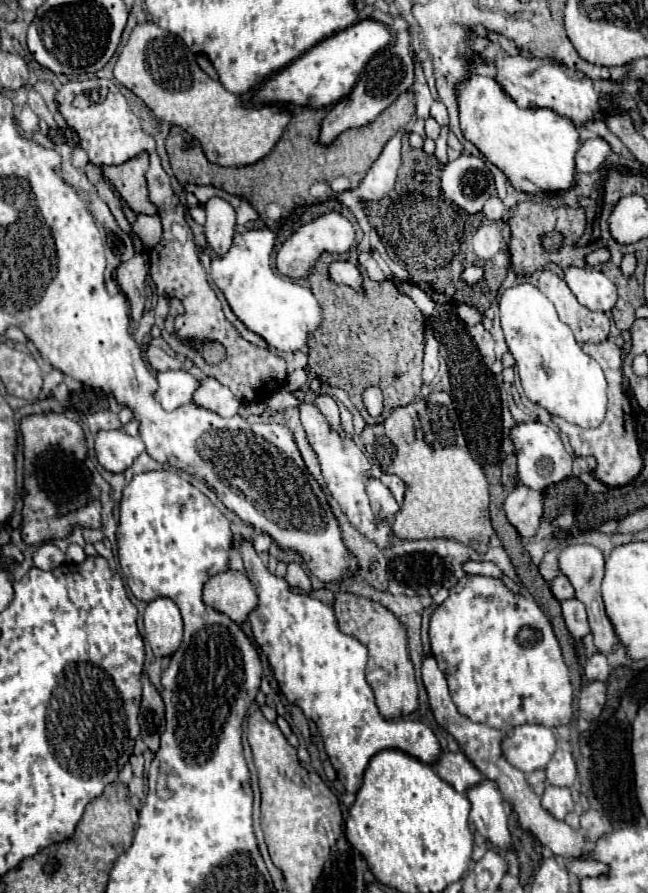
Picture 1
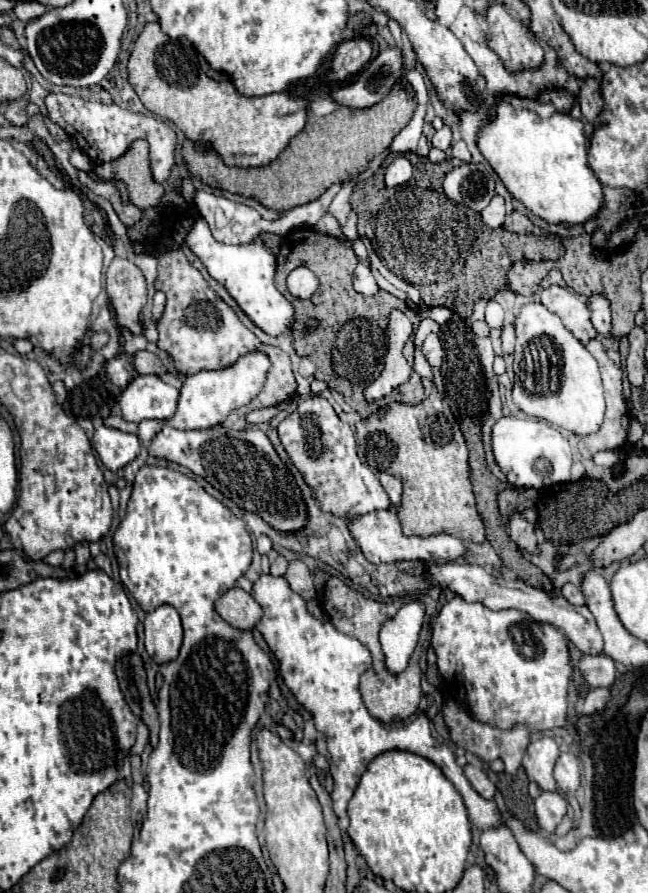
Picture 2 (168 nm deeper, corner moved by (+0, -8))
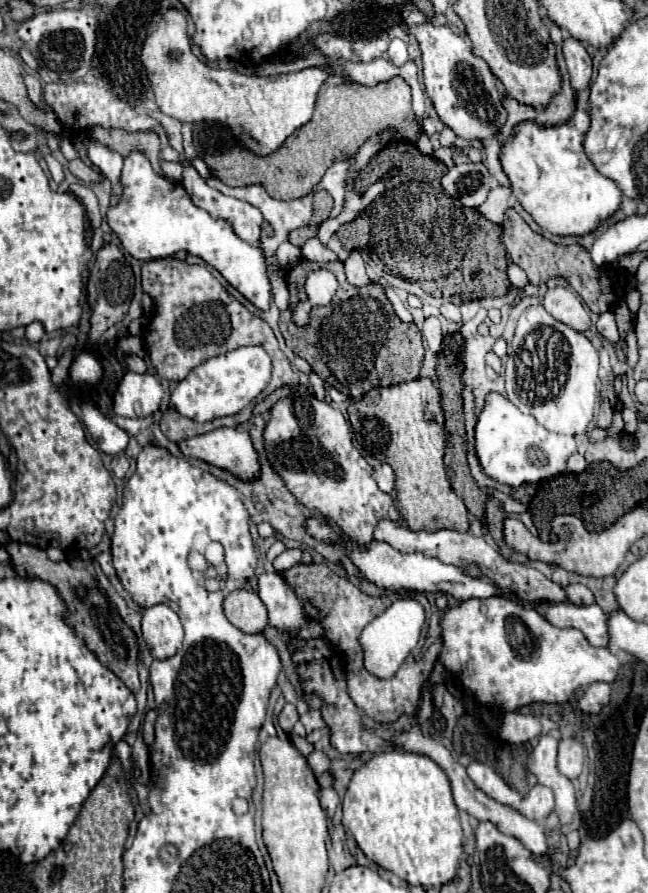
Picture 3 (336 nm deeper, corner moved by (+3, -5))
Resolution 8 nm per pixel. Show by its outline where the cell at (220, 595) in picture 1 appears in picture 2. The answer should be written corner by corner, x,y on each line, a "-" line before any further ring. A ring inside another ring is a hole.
232,587
216,601
216,613
236,629
250,631
262,617
262,607
240,587

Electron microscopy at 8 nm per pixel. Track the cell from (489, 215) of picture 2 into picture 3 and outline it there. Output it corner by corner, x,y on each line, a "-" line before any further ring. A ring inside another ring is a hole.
497,186
497,188
493,188
493,190
489,192
489,196
487,196
487,200
479,206
479,212
481,212
487,220
491,220
491,222
495,222
495,224
501,224
501,222
503,222
503,214
505,214
505,210
507,210
509,194
511,194
511,188
507,188
507,186

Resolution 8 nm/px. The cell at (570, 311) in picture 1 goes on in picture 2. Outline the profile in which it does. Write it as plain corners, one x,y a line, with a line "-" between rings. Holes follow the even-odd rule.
552,285
542,291
542,305
556,313
564,327
572,331
572,335
582,343
588,345
590,339
594,339
598,333
594,325
590,323
590,311
586,305
586,297
576,295
568,288

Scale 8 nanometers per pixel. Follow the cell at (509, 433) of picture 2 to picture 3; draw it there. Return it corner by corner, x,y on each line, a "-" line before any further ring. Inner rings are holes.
489,392
485,396
485,406
477,416
475,426
475,452
481,470
499,484
517,488
529,482
541,482
549,476
563,474
567,468
567,458
577,452
575,440
565,434
553,434
529,414
523,414
515,404
511,404
499,392

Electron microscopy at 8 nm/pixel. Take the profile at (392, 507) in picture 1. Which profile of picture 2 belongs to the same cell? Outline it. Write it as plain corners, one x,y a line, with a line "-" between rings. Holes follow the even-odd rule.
314,395
310,399
304,399
296,405
296,409
278,425
278,435
282,445
286,447
290,459
294,461
294,465
302,471
306,483
310,487
314,487
316,497
322,503
322,509
334,515
340,515
340,509
350,509
352,513
370,513
376,509
390,509
390,499
384,491
384,487
380,485
378,477
374,475
374,471
370,471
366,464
363,463
356,453
356,439
354,439
354,431
342,423
336,415
336,411
332,409
332,405
328,403
326,397
322,395

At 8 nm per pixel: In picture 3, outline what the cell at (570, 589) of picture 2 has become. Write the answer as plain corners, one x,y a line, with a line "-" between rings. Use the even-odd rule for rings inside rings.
569,584
565,588
565,592
567,592
567,598
569,598
571,604
577,604
577,606
581,606
581,604
595,604
593,592
587,586
583,586
583,584

